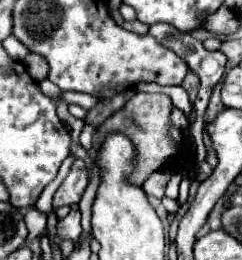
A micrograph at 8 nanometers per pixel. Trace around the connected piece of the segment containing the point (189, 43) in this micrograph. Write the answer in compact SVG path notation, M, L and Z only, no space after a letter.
M158 23L158 25L152 25L150 27L150 31L148 31L160 45L164 45L164 47L168 47L168 49L172 49L178 57L182 57L186 63L188 63L188 67L192 69L192 71L196 71L198 73L198 77L200 77L200 81L202 81L202 89L200 89L200 93L198 93L198 99L194 101L194 109L196 109L196 121L190 125L190 145L192 145L192 149L194 149L194 159L196 159L196 163L202 163L202 161L206 161L206 149L204 149L204 143L202 143L202 127L204 127L204 109L208 107L208 101L210 101L210 93L212 93L212 87L222 79L222 75L224 75L224 71L226 71L226 55L222 53L222 51L208 51L204 45L202 45L202 41L198 41L198 39L194 39L190 33L180 33L178 29L172 29L172 25L164 25L164 23Z

